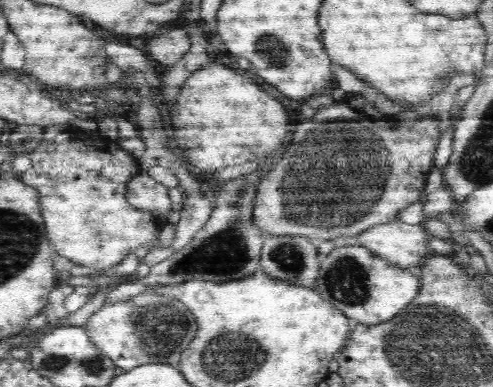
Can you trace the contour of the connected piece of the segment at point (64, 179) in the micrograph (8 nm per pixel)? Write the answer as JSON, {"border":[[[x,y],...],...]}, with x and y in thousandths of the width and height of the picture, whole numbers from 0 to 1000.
{"border":[[[144,333],[138,370],[174,370],[174,380],[199,385],[150,385],[146,375],[114,372],[108,364],[81,367],[65,390],[53,395],[63,411],[65,434],[53,447],[32,452],[41,468],[69,483],[79,504],[81,548],[93,584],[93,605],[114,661],[146,672],[150,682],[219,698],[276,654],[288,633],[308,633],[325,612],[325,592],[314,579],[306,548],[268,535],[254,512],[256,475],[262,460],[284,434],[276,411],[243,380],[237,362],[193,351],[185,339]]]}

